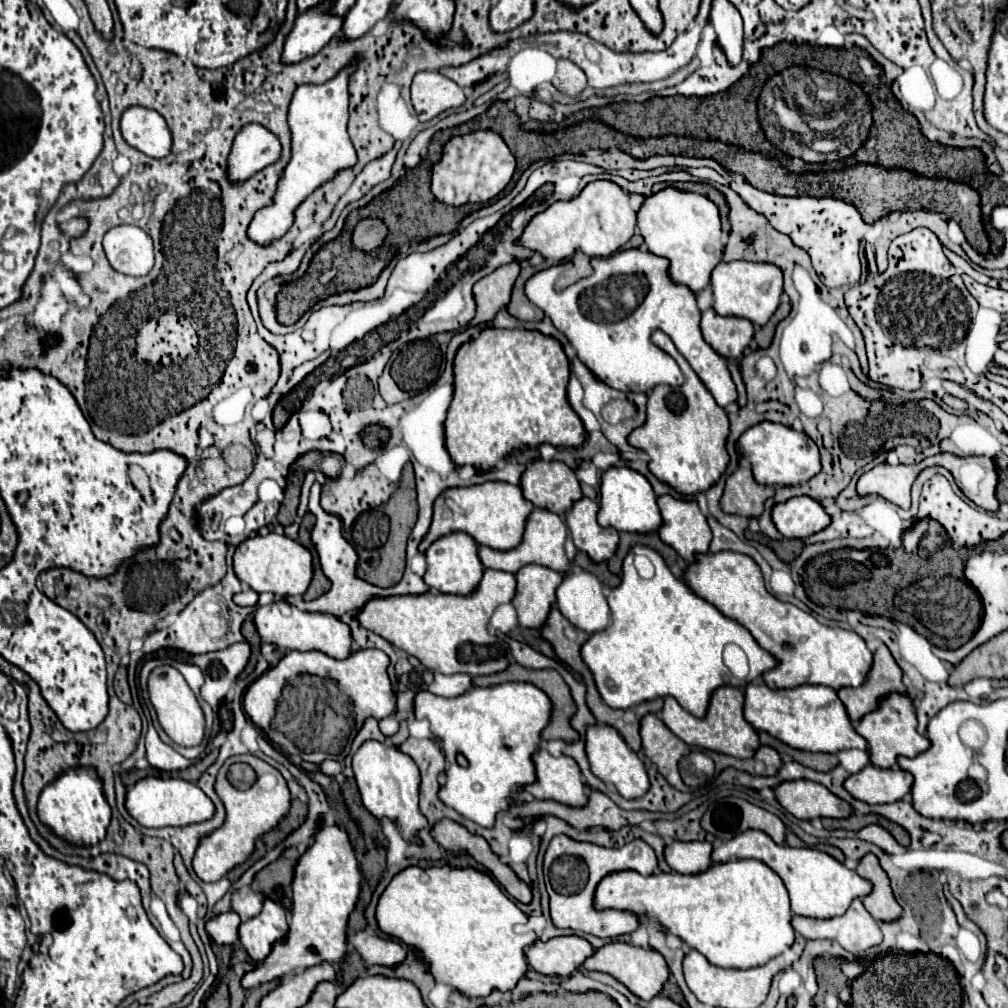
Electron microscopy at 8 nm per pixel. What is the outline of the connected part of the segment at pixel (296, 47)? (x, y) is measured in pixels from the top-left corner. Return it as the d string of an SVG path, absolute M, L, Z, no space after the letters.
M301 12L285 40L281 60L285 64L293 64L317 54L341 30L341 26L341 16L325 16L325 12Z

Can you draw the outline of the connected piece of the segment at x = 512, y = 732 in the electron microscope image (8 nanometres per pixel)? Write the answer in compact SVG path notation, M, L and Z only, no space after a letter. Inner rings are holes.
M507 682L471 688L455 698L443 698L421 690L415 694L413 710L417 720L429 720L431 732L441 740L449 762L447 782L439 790L439 798L465 818L491 828L495 814L509 808L509 792L535 780L533 764L525 762L531 762L531 754L539 744L539 732L549 722L549 698L533 684ZM459 752L467 758L467 768L455 762L455 754Z

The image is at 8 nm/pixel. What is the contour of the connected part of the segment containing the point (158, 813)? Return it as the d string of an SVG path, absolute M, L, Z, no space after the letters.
M147 776L135 782L133 788L127 790L125 796L127 812L147 828L161 828L161 826L187 826L195 822L203 822L213 816L215 806L205 796L205 792L195 784L181 778L155 778Z

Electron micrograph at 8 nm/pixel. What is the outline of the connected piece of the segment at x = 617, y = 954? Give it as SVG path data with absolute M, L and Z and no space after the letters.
M610 942L605 944L603 948L595 950L593 956L589 956L589 960L585 960L583 964L587 970L597 970L597 972L607 972L613 978L617 978L619 982L623 982L633 994L637 994L643 1000L651 1000L653 996L657 996L665 984L665 980L669 978L669 970L667 964L663 960L663 956L651 948L633 946L626 942Z

